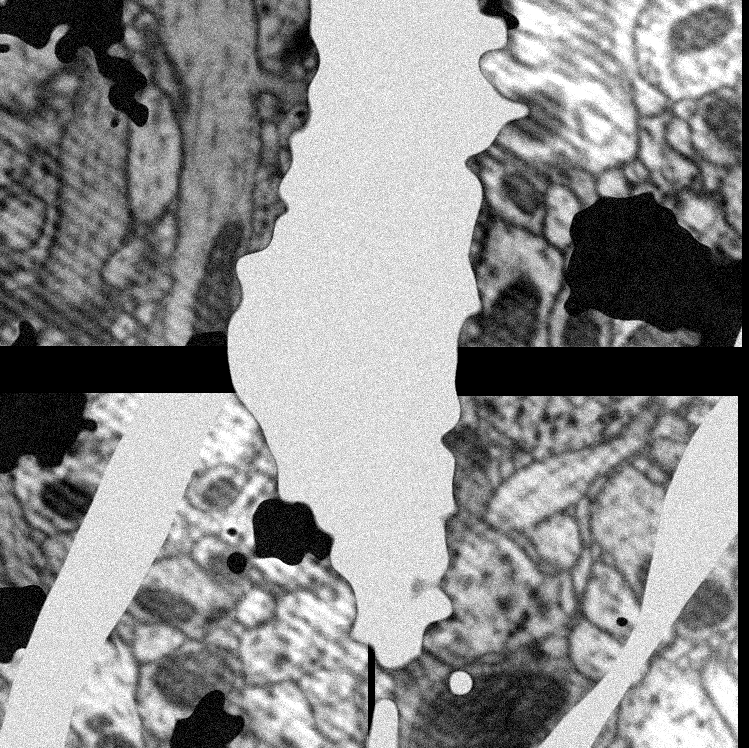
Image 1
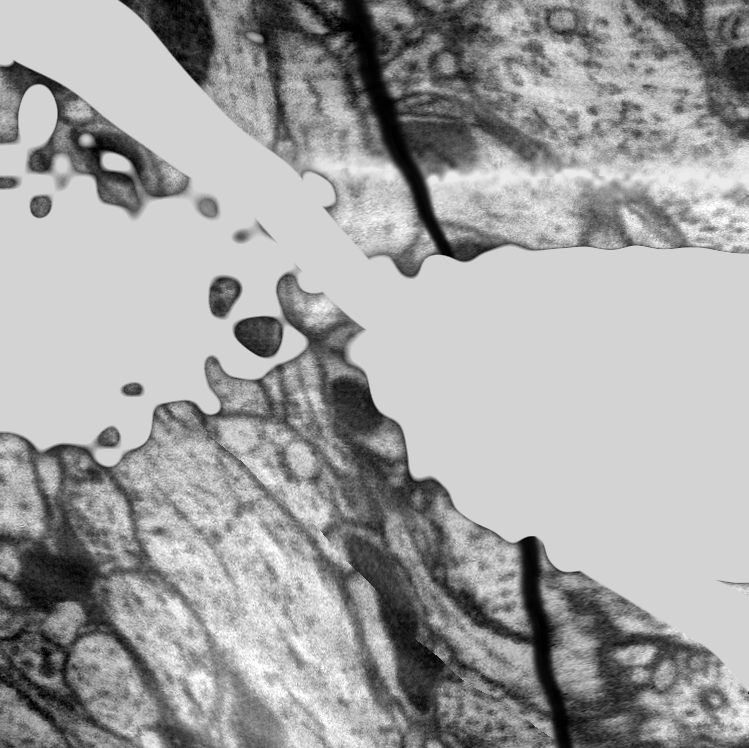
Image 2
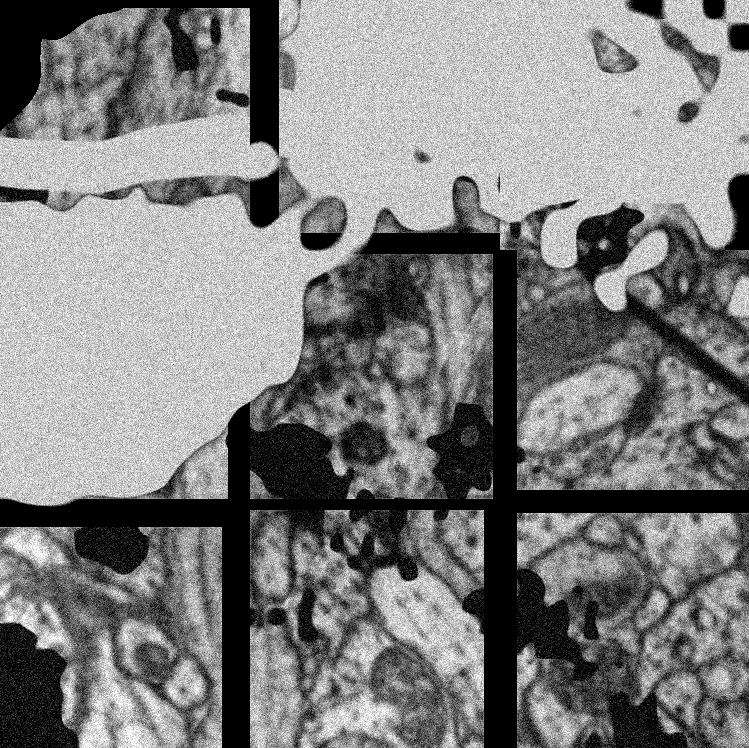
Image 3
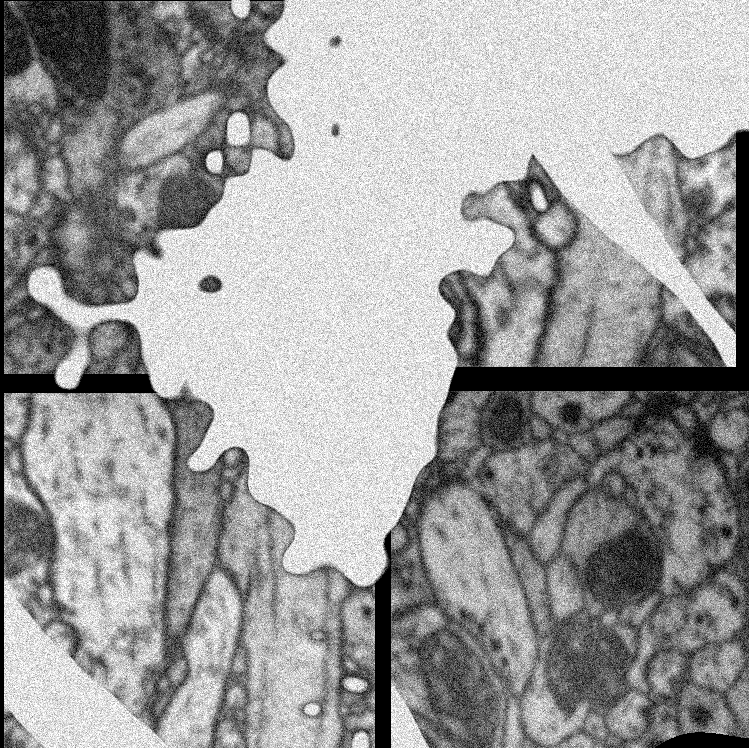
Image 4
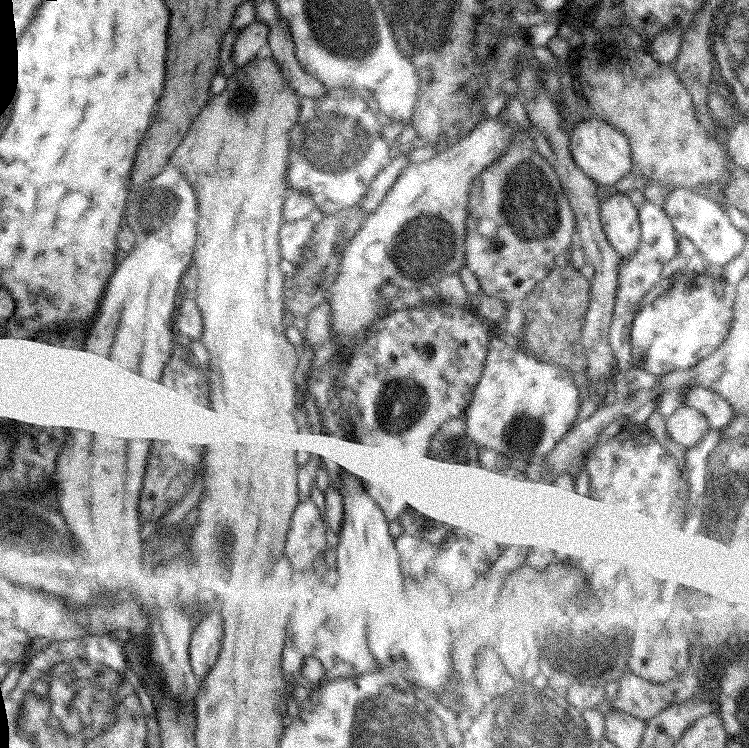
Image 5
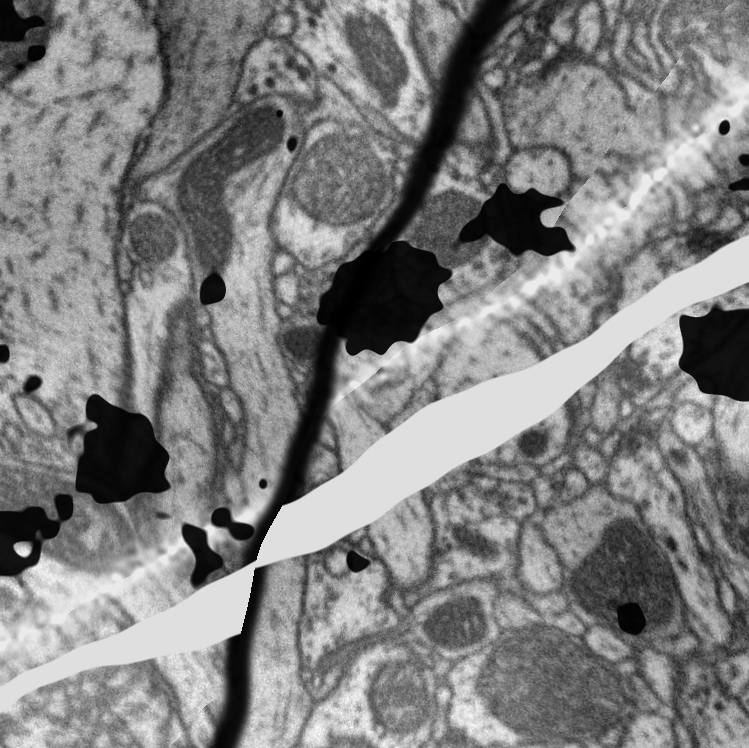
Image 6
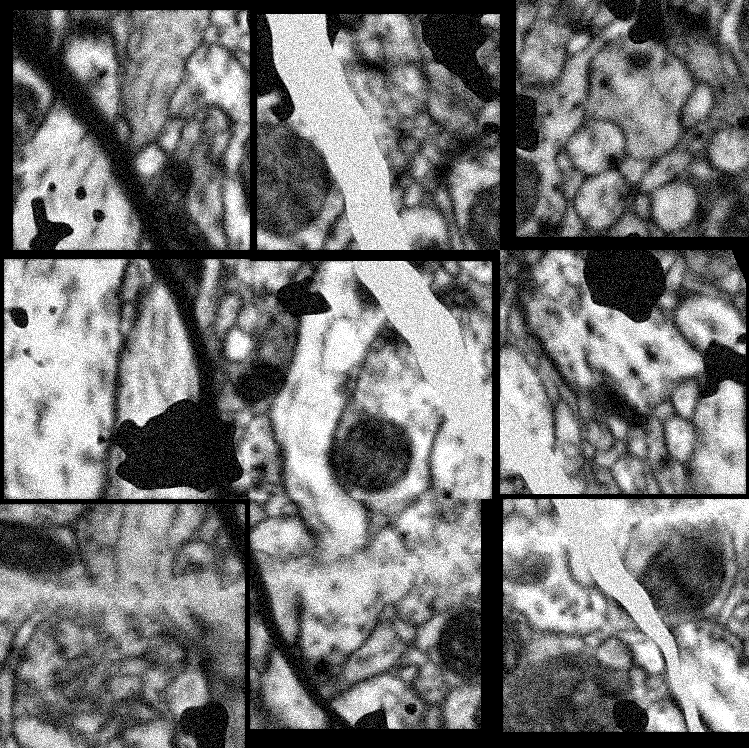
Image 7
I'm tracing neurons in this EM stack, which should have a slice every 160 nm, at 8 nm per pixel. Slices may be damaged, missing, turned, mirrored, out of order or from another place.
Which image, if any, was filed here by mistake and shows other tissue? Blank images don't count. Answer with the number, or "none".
2

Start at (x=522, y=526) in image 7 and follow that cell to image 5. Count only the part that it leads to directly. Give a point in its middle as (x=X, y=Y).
(x=518, y=647)

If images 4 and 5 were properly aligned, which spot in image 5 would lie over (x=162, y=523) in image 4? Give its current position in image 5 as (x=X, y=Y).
(x=136, y=107)

